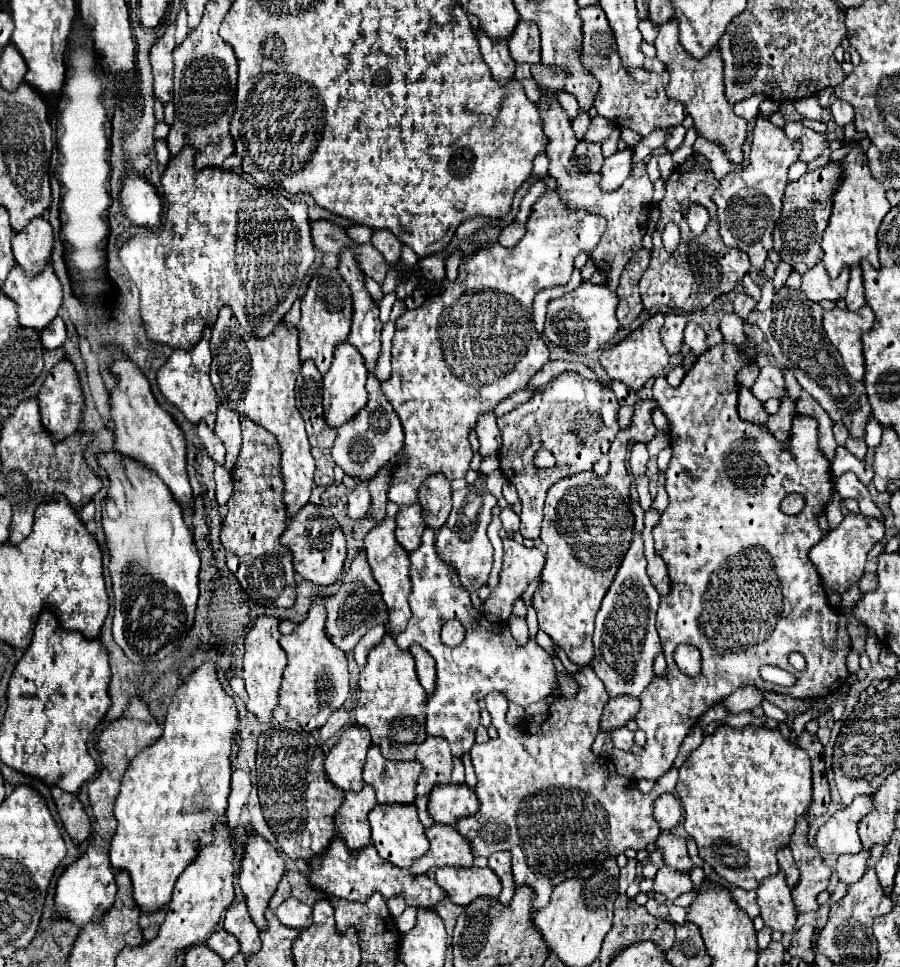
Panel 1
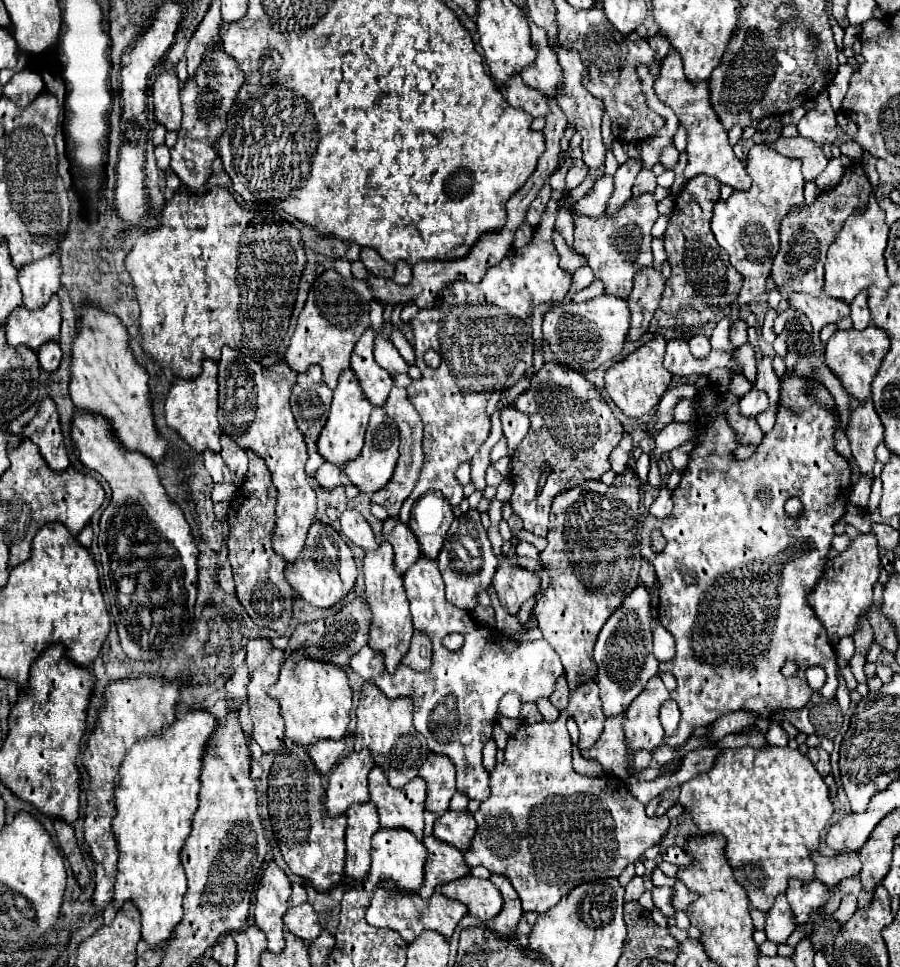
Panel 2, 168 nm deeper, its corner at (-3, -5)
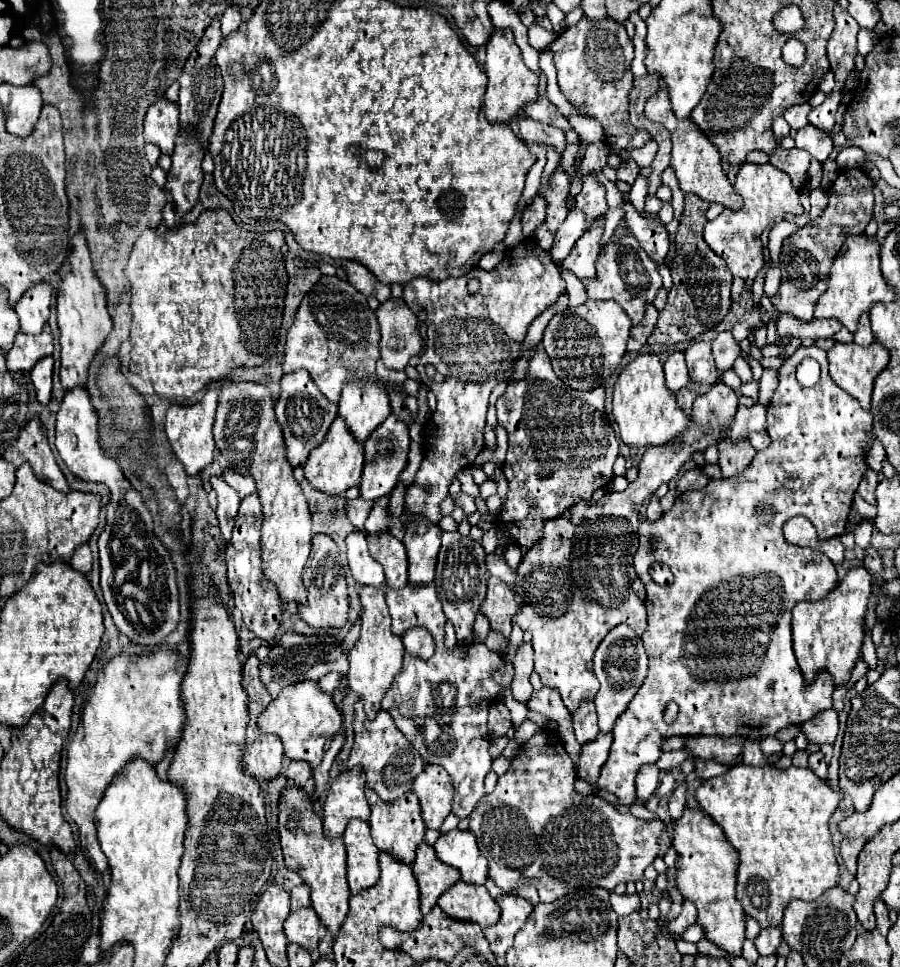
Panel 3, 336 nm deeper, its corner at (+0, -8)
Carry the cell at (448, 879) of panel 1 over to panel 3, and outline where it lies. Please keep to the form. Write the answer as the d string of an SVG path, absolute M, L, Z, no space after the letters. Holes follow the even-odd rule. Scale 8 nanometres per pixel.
M459 880L439 896L437 904L451 918L473 920L481 928L493 926L499 920L497 902L489 896L485 886L479 886L479 884L467 884Z

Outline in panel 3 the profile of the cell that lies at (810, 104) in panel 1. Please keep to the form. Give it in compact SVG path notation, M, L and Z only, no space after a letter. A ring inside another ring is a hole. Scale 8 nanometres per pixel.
M807 124L805 128L797 130L795 134L795 148L807 150L815 160L825 162L833 150L833 142L827 132L815 128L813 124Z

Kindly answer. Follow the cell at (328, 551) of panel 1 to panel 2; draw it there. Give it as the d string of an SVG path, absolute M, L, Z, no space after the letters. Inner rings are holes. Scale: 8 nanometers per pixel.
M318 521L310 527L306 547L300 553L298 561L286 565L284 573L296 595L320 609L334 607L342 597L346 597L352 591L356 583L356 563L348 543L340 537L338 531L334 531L334 527Z

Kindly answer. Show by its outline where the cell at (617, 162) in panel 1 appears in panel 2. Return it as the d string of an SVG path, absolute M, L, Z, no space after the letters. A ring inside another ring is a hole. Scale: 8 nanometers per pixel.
M606 175L594 183L594 187L576 203L574 209L578 213L586 213L588 217L600 217L606 211L606 201L614 189L614 177Z

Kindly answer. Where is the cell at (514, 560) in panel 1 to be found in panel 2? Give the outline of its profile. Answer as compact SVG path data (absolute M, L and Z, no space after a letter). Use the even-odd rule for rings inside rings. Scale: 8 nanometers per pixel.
M500 557L498 571L492 579L492 587L500 599L500 605L510 615L516 615L522 603L536 595L540 587L540 577L528 569L514 567L508 563L506 557Z

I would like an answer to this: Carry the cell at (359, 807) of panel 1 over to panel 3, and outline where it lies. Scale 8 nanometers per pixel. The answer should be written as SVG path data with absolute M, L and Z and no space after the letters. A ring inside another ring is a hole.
M351 820L343 832L343 840L347 846L347 880L351 894L369 888L379 880L379 848L369 834L367 820Z

